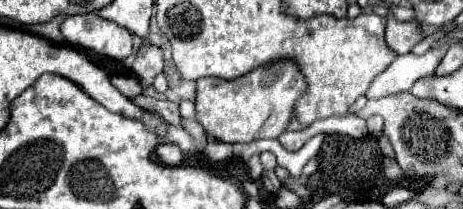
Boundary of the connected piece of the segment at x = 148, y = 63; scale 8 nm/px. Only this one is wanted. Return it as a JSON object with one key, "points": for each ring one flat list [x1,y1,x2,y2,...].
{"points":[[144,42,136,52,136,60,132,64,132,70,138,76,140,86,148,88,148,86,152,86,154,76,162,72,162,66,164,66,162,50,158,50,158,46,154,46,154,44]]}

